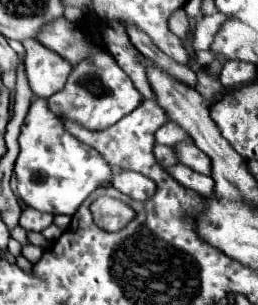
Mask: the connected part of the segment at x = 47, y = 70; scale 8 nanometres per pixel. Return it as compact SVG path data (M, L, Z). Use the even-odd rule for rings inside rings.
M27 38L23 40L25 46L25 70L31 90L39 98L49 98L57 90L63 90L65 80L71 72L71 64L65 62L59 54L53 54L51 50L45 50L37 40Z

